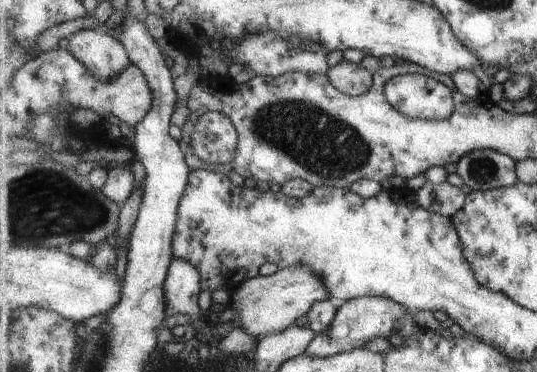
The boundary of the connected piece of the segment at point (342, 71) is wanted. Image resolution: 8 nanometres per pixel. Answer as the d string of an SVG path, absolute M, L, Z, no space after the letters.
M338 59L335 66L327 71L327 74L336 89L351 96L369 92L375 79L374 73L361 63L350 63L344 59Z

